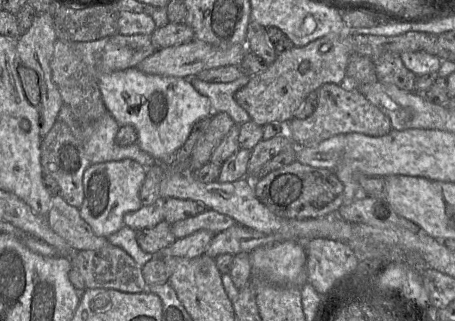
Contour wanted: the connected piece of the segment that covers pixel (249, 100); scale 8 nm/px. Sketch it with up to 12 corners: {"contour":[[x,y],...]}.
{"contour":[[351,32],[279,51],[235,93],[252,121],[286,124],[341,84]]}

